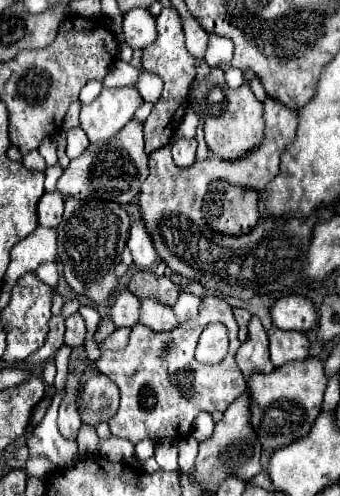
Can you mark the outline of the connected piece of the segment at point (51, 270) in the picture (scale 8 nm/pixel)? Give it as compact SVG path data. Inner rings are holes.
M47 262L43 266L39 266L39 270L35 270L35 274L49 286L57 286L57 268L55 268L55 262Z

